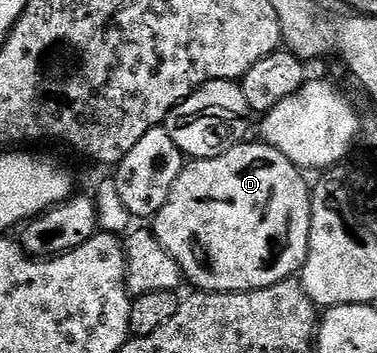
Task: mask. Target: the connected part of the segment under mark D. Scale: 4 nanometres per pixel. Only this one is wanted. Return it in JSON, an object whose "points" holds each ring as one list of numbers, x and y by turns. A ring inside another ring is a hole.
{"points":[[241,142,223,152,220,156,215,156,209,160,192,160,185,163,182,174,178,182,170,190,170,198,166,198,166,206,162,206,154,217,154,231,158,242,178,262,181,277,188,280,193,285,193,289,202,292,253,292,274,286,278,282,295,277,300,269,304,267,308,257,308,247,310,246,310,222,312,221,312,193,310,184,304,181,305,173,296,167,286,154,274,150,270,145,263,142,257,144,248,144]]}

